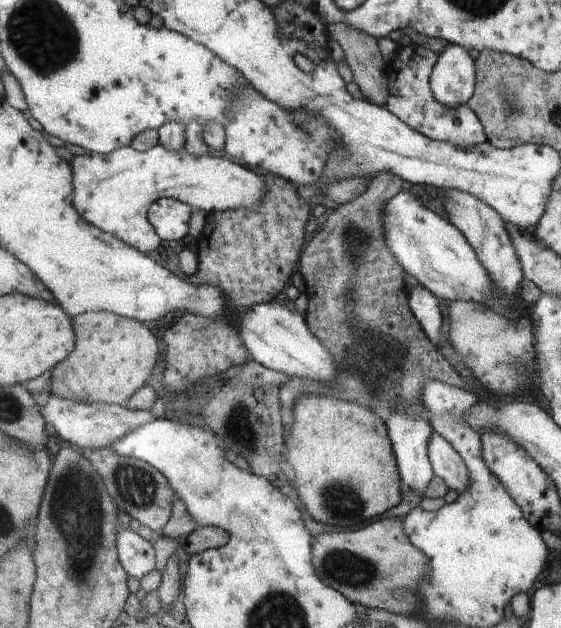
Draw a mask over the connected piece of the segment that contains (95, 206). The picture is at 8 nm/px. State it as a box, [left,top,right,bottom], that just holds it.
[72,144,269,255]

